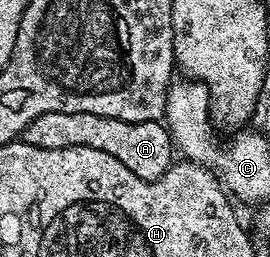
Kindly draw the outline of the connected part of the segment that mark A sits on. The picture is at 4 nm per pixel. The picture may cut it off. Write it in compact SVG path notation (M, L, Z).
M46 112L38 120L26 124L22 140L34 148L98 148L98 152L110 152L134 176L147 182L158 180L172 167L174 161L174 143L167 125L160 122L127 122L110 116L94 116L90 112Z

